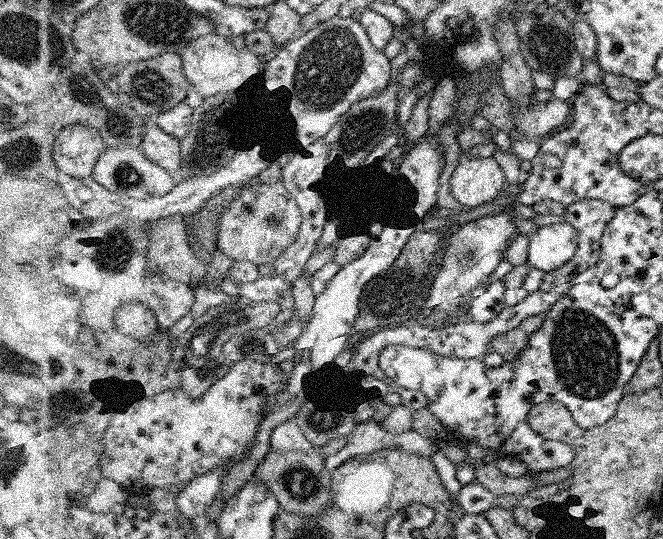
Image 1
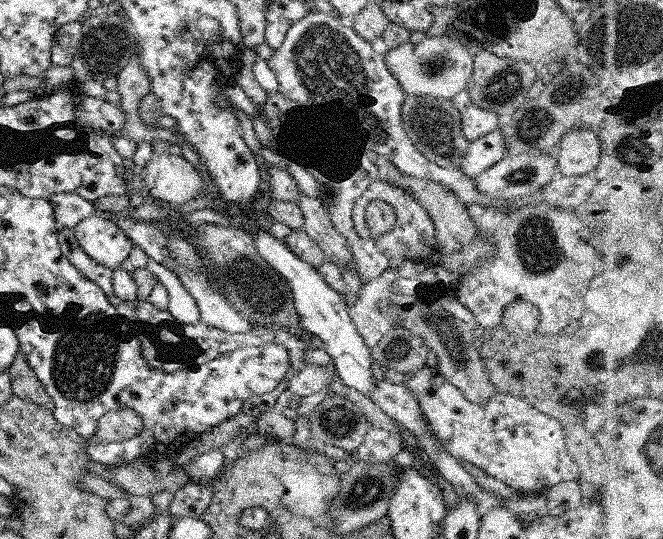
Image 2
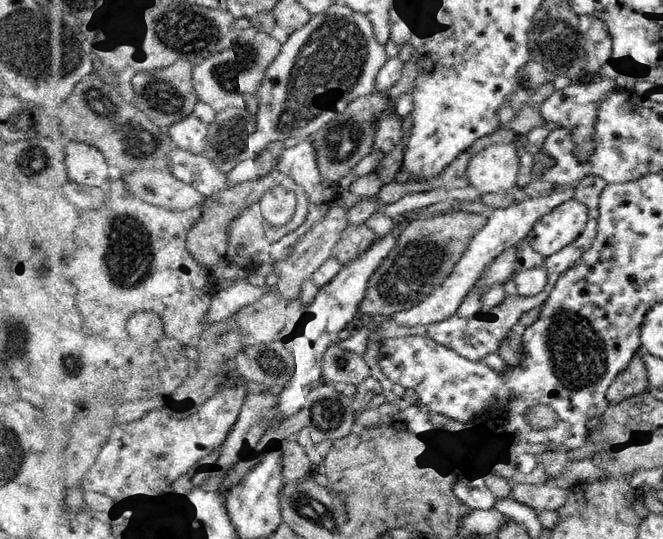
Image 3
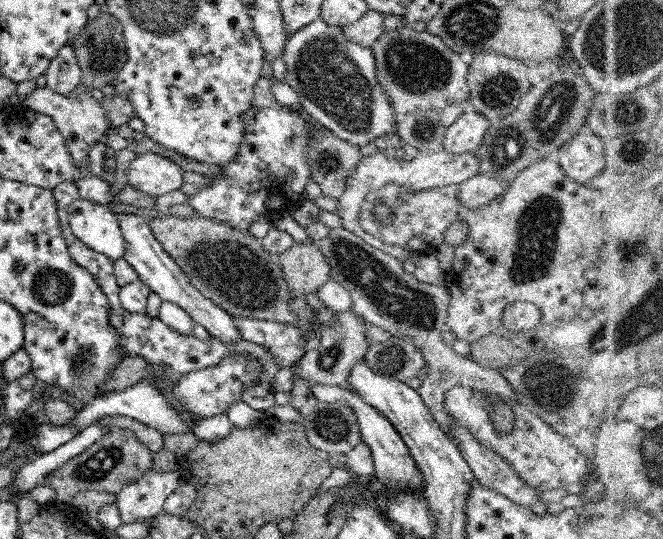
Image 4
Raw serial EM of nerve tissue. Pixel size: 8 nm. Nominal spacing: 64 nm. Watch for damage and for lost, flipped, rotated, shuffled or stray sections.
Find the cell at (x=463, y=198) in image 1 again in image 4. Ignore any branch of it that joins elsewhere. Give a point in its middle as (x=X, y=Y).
(x=150, y=175)

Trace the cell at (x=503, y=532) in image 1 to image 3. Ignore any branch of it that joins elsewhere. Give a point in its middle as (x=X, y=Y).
(x=513, y=538)

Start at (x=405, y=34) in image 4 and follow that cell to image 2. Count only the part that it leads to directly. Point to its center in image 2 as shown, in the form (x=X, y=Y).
(x=435, y=67)

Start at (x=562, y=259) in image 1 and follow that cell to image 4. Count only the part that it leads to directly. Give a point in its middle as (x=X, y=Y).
(x=94, y=225)

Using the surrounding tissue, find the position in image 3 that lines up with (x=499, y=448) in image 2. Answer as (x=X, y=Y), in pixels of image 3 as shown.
(x=166, y=457)

